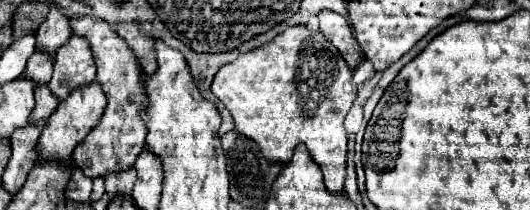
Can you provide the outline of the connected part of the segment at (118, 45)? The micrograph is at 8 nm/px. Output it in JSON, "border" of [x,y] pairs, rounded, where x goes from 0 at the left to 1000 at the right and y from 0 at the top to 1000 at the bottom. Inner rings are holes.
{"border":[[[157,76],[134,86],[134,133],[142,171],[157,171],[168,190],[175,276],[183,305],[183,390],[191,400],[202,457],[198,543],[175,629],[164,638],[160,676],[153,676],[138,714],[138,771],[145,800],[157,810],[168,848],[194,848],[209,819],[236,819],[251,800],[258,743],[274,705],[274,600],[266,590],[262,533],[274,514],[274,419],[266,381],[266,314],[251,238],[240,219],[232,181],[194,95],[183,76]]]}

